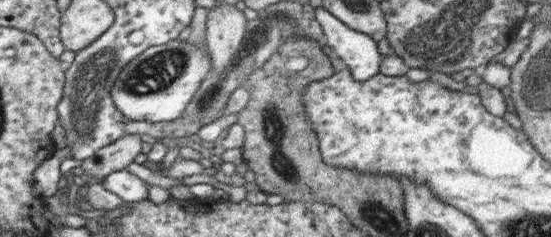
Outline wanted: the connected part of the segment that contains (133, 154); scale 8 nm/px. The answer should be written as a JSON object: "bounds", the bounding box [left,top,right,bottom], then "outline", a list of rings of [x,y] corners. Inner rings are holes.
{"bounds":[81,134,143,181],"outline":[[[125,134],[115,143],[106,145],[96,155],[82,160],[81,168],[89,179],[102,181],[111,172],[124,170],[141,153],[143,139],[139,134]]]}

